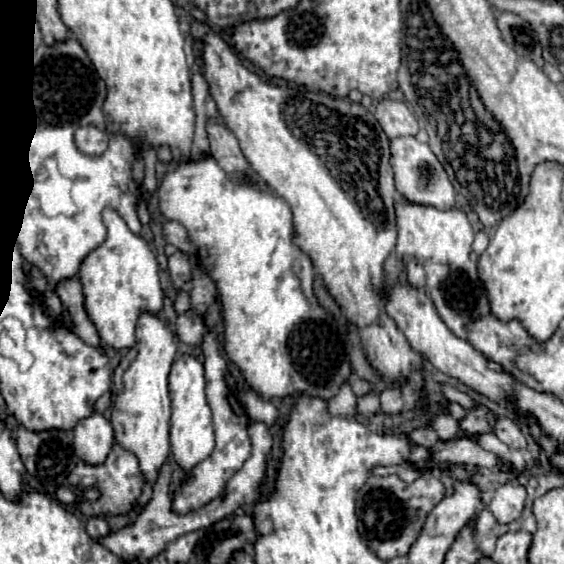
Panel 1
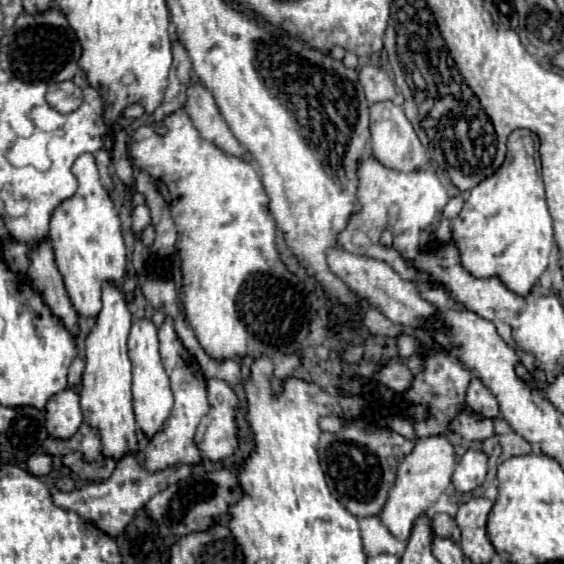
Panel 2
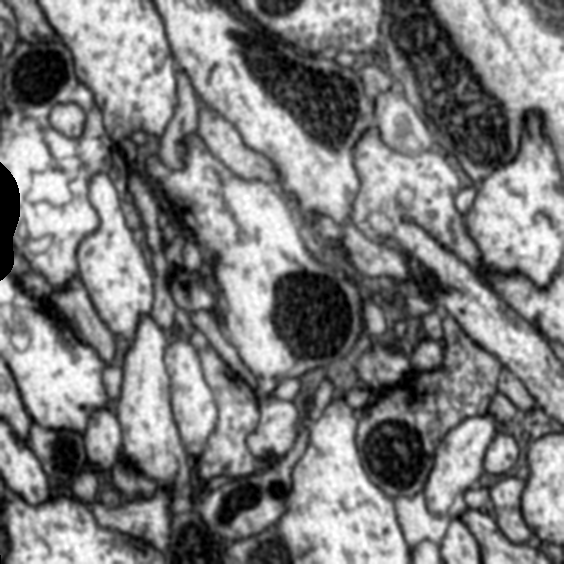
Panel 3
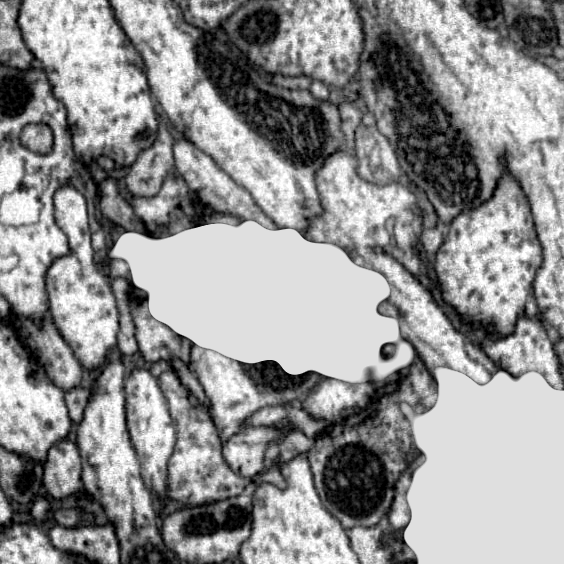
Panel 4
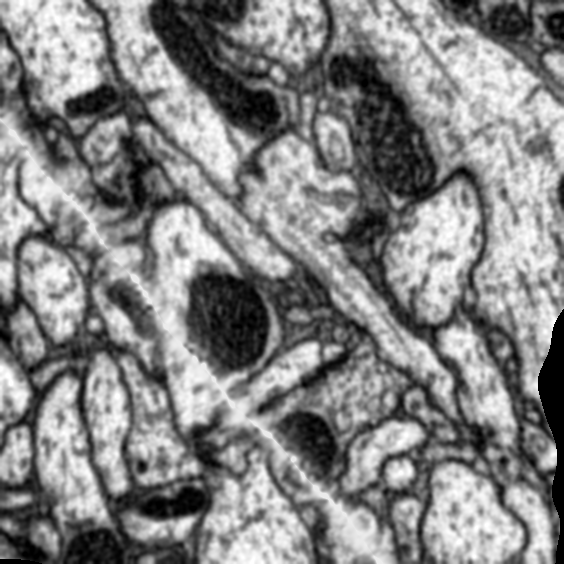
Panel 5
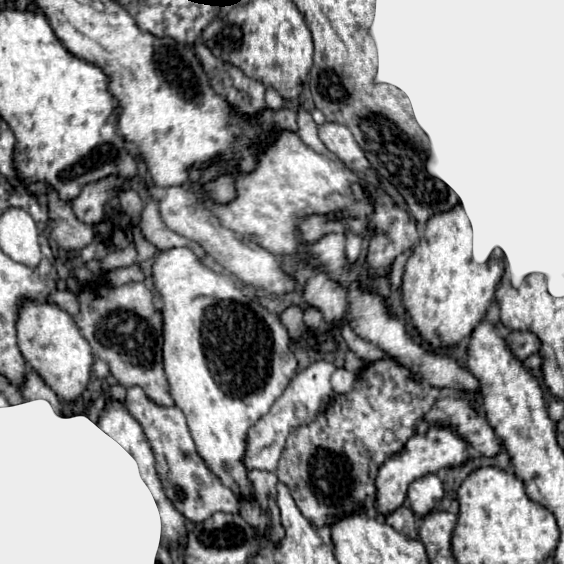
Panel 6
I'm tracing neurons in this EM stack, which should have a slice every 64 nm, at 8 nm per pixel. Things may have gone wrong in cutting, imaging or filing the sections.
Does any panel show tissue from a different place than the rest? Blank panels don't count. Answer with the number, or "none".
none

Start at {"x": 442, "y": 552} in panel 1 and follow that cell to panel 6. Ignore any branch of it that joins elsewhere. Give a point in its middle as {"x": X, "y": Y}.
{"x": 424, "y": 455}

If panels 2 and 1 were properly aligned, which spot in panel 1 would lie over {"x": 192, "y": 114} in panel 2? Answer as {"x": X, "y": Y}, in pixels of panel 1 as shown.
{"x": 223, "y": 166}

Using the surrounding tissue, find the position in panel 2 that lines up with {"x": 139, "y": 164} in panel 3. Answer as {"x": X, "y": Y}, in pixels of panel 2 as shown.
{"x": 126, "y": 141}

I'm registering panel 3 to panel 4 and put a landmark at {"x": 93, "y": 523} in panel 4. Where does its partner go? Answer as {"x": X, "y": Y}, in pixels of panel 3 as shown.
{"x": 137, "y": 502}

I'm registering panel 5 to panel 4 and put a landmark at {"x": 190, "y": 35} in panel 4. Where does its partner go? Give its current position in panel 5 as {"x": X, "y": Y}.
{"x": 151, "y": 2}

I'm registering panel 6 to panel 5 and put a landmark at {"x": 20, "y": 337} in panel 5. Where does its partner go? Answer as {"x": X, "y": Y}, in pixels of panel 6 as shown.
{"x": 27, "y": 392}

